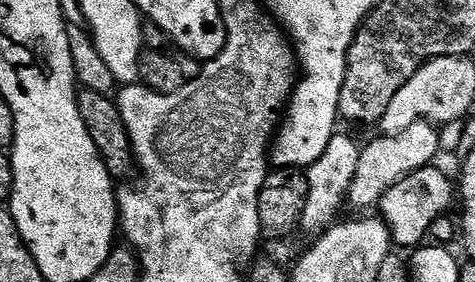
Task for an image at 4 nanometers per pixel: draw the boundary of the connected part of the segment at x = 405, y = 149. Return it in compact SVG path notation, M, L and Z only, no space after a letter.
M416 123L403 129L403 133L382 134L381 139L373 139L369 144L364 144L361 147L357 172L349 186L348 206L376 208L387 189L391 189L391 185L395 185L402 177L413 171L430 166L436 160L433 158L441 151L437 133L438 128L432 123Z

